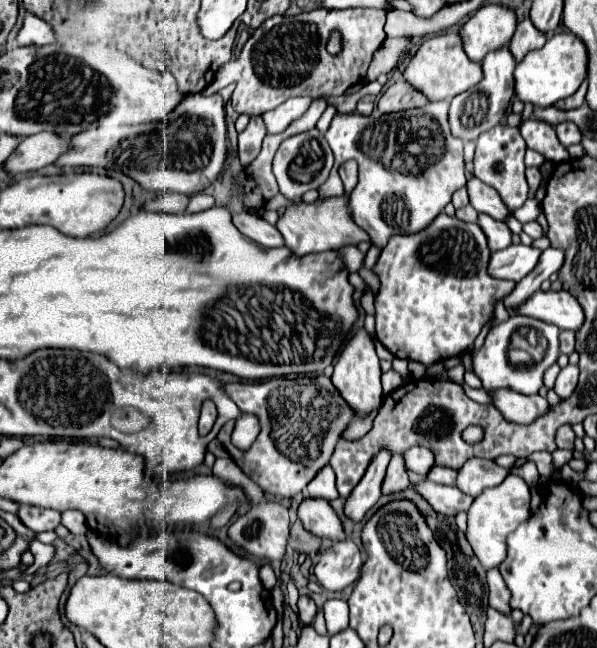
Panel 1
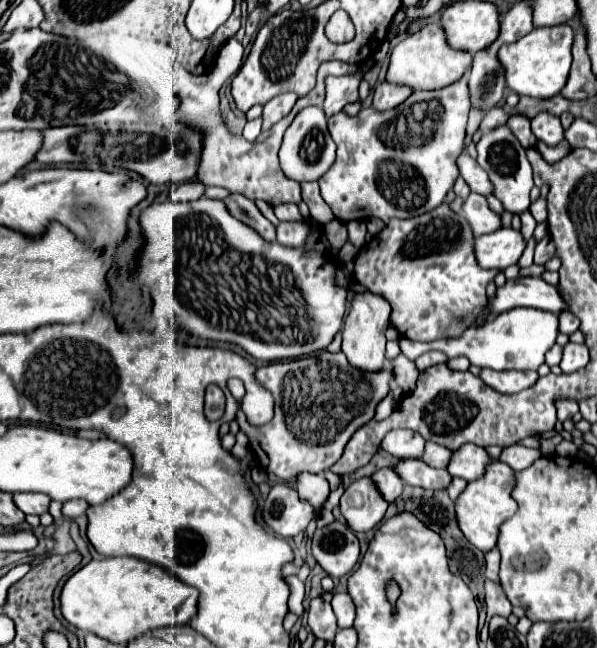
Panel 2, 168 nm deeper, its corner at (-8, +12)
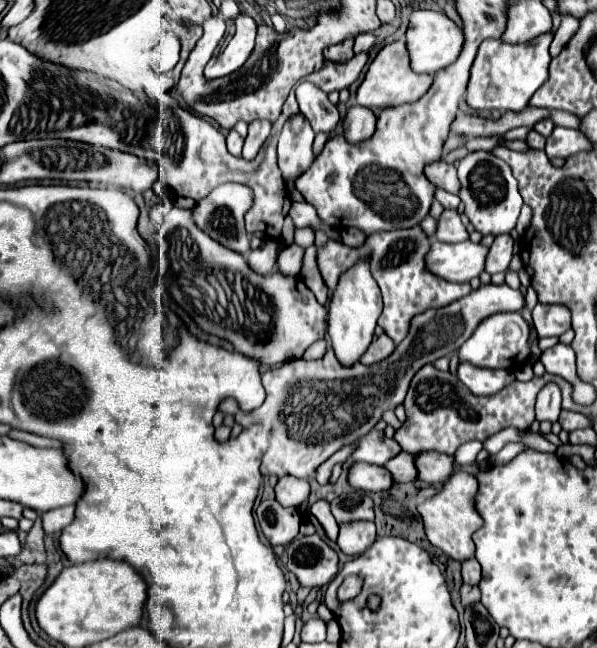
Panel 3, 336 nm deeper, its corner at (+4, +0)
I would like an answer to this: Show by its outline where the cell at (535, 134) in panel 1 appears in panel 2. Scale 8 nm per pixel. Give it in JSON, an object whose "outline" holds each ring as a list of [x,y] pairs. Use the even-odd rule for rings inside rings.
{"outline":[[[542,112],[532,120],[532,132],[538,140],[550,146],[556,146],[564,138],[564,130],[558,116],[552,116],[548,112]]]}

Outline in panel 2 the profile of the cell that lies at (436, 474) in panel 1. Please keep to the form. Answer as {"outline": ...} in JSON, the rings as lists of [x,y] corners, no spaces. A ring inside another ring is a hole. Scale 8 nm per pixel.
{"outline":[[[426,442],[426,448],[424,448],[424,456],[422,460],[426,464],[430,464],[432,468],[446,468],[448,462],[450,462],[450,450],[440,446],[440,444],[432,444],[432,442]]]}

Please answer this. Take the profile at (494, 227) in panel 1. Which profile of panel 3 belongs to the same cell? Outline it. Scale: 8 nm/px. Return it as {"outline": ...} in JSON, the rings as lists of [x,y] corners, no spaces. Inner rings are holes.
{"outline":[[[444,210],[442,216],[438,218],[438,230],[436,230],[436,240],[440,242],[462,242],[468,240],[470,234],[466,230],[466,226],[460,220],[458,210]]]}

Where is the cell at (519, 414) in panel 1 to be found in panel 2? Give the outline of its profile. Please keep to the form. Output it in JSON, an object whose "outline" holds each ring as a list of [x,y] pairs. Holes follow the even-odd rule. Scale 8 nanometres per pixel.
{"outline":[[[484,368],[480,370],[480,378],[496,392],[514,394],[536,384],[538,374],[536,372],[496,372],[492,368]]]}

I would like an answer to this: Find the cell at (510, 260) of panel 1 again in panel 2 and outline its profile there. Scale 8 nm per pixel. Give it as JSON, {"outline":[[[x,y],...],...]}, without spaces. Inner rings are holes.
{"outline":[[[500,228],[492,234],[474,238],[476,260],[482,268],[504,270],[506,266],[516,264],[524,252],[524,246],[526,242],[522,234],[512,228]]]}

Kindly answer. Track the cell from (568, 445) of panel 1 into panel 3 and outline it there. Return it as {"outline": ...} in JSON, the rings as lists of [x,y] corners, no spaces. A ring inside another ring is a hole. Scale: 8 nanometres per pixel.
{"outline":[[[548,384],[542,388],[540,396],[538,396],[538,402],[536,402],[536,420],[538,422],[556,422],[558,416],[560,416],[560,388],[556,384]]]}

